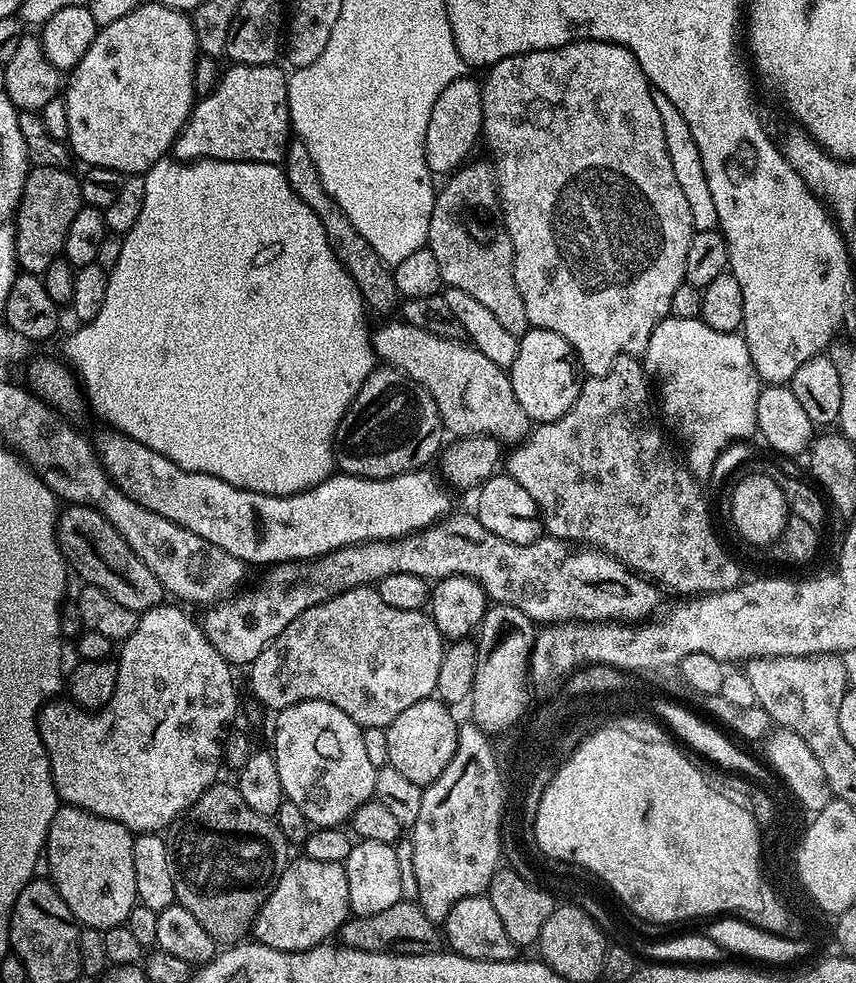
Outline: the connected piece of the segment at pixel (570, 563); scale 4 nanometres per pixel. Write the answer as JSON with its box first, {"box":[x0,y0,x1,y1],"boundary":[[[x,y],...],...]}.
{"box":[202,512,661,666],"boundary":[[[458,512],[437,520],[429,528],[397,540],[371,540],[355,548],[339,548],[337,552],[328,552],[311,562],[275,565],[269,571],[272,573],[257,588],[245,587],[231,600],[211,605],[202,619],[203,630],[214,650],[218,650],[218,654],[222,654],[222,658],[226,658],[229,664],[251,666],[254,658],[262,654],[264,647],[274,642],[274,638],[278,638],[278,634],[282,634],[282,630],[286,630],[286,626],[290,626],[290,622],[294,622],[294,618],[298,618],[298,614],[310,606],[321,604],[329,596],[336,596],[351,588],[376,586],[387,575],[396,574],[412,574],[427,582],[451,576],[469,576],[480,581],[489,601],[517,607],[540,626],[561,622],[643,622],[661,607],[661,589],[651,579],[633,572],[620,560],[602,551],[551,538],[541,538],[529,544],[506,542],[498,538],[498,534],[490,534],[490,530],[482,526],[476,515],[468,513],[467,516],[464,512]]]}

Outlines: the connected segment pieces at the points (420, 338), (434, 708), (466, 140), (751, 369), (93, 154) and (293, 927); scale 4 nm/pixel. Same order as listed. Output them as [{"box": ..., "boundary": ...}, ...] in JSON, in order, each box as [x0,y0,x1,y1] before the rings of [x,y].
[{"box":[371,319,528,446],"boundary":[[[392,319],[396,320],[371,333],[371,351],[385,365],[409,376],[428,391],[434,406],[438,406],[440,420],[451,435],[453,432],[453,437],[492,436],[501,445],[515,446],[528,435],[528,415],[518,406],[512,377],[505,369],[494,366],[486,354],[463,339],[447,340],[430,334],[430,330],[418,330],[418,326],[410,326],[403,319]]]},{"box":[386,698,458,788],"boundary":[[[439,698],[414,702],[414,706],[402,710],[402,714],[398,714],[386,729],[390,767],[419,788],[434,783],[438,774],[450,766],[450,758],[454,758],[454,750],[458,746],[458,720],[452,717],[452,712],[453,709]]]},{"box":[424,74,484,174],"boundary":[[[465,74],[450,82],[446,90],[438,94],[438,102],[434,102],[434,110],[430,110],[430,126],[426,126],[426,142],[424,143],[424,157],[428,163],[428,169],[433,174],[451,174],[461,167],[469,159],[468,156],[476,148],[476,143],[481,143],[484,131],[484,111],[482,110],[482,84],[479,79],[471,80],[471,75]]]},{"box":[642,314,762,481],"boundary":[[[669,314],[654,326],[648,349],[642,354],[642,363],[654,381],[659,411],[660,408],[664,411],[673,430],[684,439],[683,459],[697,481],[707,481],[722,450],[757,435],[758,394],[762,381],[739,331],[714,330],[699,318],[678,318]]]},{"box":[62,2,198,174],"boundary":[[[142,2],[137,8],[130,10],[130,14],[126,14],[126,18],[118,18],[118,22],[103,25],[97,31],[90,50],[86,50],[84,57],[77,62],[75,68],[71,69],[69,76],[72,77],[69,80],[67,77],[66,87],[62,92],[66,102],[66,122],[68,123],[66,144],[71,155],[76,160],[80,159],[88,168],[105,168],[121,174],[143,174],[152,169],[158,161],[165,159],[172,151],[172,143],[184,129],[188,115],[192,112],[192,105],[198,96],[198,91],[196,92],[196,56],[198,57],[198,47],[195,28],[191,19],[181,9],[167,8],[158,2],[152,2],[152,4]]]},{"box":[251,858,349,952],"boundary":[[[307,858],[293,859],[283,874],[277,878],[275,886],[272,887],[272,893],[264,899],[264,905],[261,906],[260,913],[252,923],[251,935],[254,937],[255,943],[265,944],[274,950],[305,952],[331,941],[349,916],[348,887],[343,863],[338,861],[320,862]]]}]

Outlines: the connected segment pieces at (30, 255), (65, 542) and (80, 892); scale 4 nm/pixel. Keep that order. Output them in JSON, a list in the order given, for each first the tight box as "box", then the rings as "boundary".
[{"box":[16,168,82,274],"boundary":[[[37,168],[29,171],[20,203],[16,205],[16,263],[25,273],[42,274],[64,250],[66,230],[74,222],[74,214],[82,207],[80,182],[65,168]]]},{"box":[56,504,165,614],"boundary":[[[81,504],[65,507],[56,521],[56,538],[60,541],[60,546],[75,575],[77,572],[91,587],[100,588],[106,594],[110,594],[110,598],[126,606],[126,610],[134,610],[138,614],[148,612],[165,599],[164,588],[158,582],[158,578],[150,572],[146,562],[138,559],[135,553],[128,549],[122,534],[118,534],[118,530],[114,530],[114,526],[110,526],[110,522],[106,522],[106,518],[102,518],[102,514],[98,514],[92,508],[84,508]]]},{"box":[46,806,138,930],"boundary":[[[71,806],[57,807],[54,818],[48,827],[48,843],[46,845],[46,864],[53,886],[58,890],[62,902],[70,906],[77,924],[88,930],[118,928],[128,923],[128,915],[132,913],[138,901],[136,899],[136,883],[134,882],[134,850],[132,849],[133,833],[117,820],[107,820],[86,812],[82,808]]]}]

